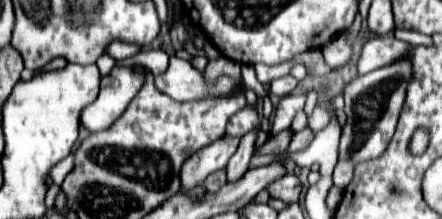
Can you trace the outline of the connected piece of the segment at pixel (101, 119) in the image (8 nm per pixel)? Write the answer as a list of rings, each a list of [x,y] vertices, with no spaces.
[[[115,66],[101,78],[101,92],[93,104],[81,112],[81,124],[89,132],[105,130],[113,124],[133,100],[133,94],[145,84],[145,74],[133,66]]]

